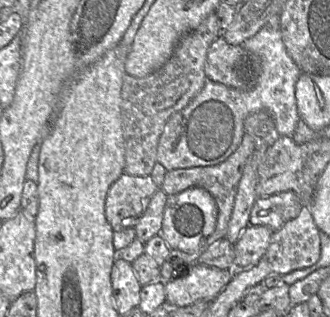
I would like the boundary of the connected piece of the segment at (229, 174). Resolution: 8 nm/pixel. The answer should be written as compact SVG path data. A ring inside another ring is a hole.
M245 133L240 145L225 161L214 166L199 166L192 168L180 168L167 171L160 189L166 195L174 195L184 191L189 187L202 187L206 189L214 198L218 214L215 230L206 239L205 248L221 238L225 238L228 223L232 214L235 196L239 181L242 177L244 168L255 150L255 139L250 134Z

